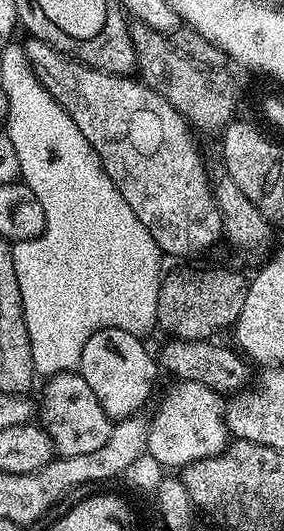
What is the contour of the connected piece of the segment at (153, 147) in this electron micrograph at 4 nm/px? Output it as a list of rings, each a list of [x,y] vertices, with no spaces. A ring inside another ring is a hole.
[[[44,40],[28,41],[25,47],[35,76],[77,122],[77,130],[93,146],[105,174],[129,202],[129,210],[153,234],[160,253],[195,256],[221,240],[223,219],[211,189],[213,180],[207,177],[203,156],[191,137],[193,129],[183,115],[145,82],[80,64]]]

